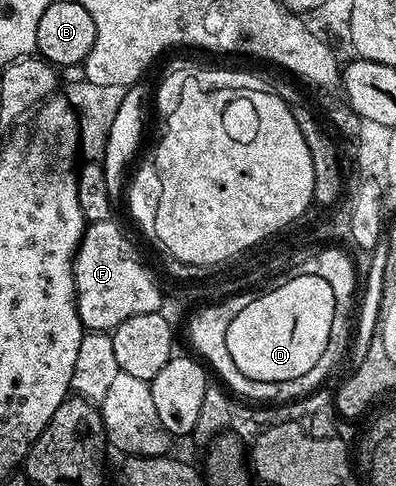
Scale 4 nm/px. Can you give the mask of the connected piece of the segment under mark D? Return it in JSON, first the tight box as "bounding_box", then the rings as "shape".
{"bounding_box":[227,280,334,384],"shape":[[[293,280],[293,284],[284,284],[281,292],[257,300],[253,308],[244,308],[229,328],[227,346],[233,348],[233,361],[241,364],[247,378],[283,384],[307,374],[325,344],[325,332],[331,334],[334,314],[333,296],[321,280]]]}

